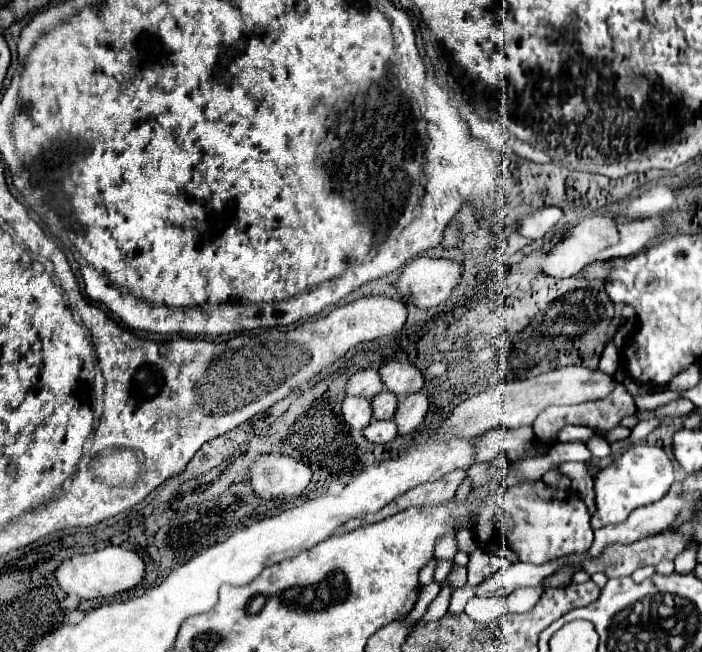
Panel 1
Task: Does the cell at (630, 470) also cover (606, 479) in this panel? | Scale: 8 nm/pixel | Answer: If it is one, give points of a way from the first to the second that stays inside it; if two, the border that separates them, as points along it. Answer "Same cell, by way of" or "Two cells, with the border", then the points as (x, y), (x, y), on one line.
Same cell, by way of (623, 471)

